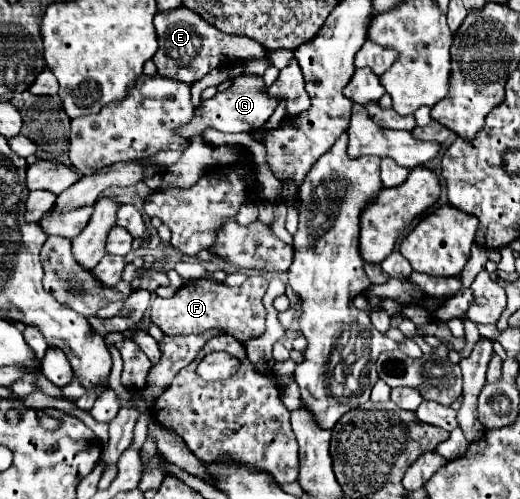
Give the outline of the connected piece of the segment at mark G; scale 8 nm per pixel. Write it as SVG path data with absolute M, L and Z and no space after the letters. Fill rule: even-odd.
M241 75L235 77L231 87L227 87L225 91L217 91L215 97L207 99L203 103L203 107L199 107L195 111L195 117L189 125L185 125L183 129L179 129L177 133L183 137L191 137L195 133L203 133L207 127L219 129L223 133L241 133L241 131L249 131L253 127L261 127L267 123L267 119L271 117L273 109L279 105L279 101L275 101L275 97L271 97L267 93L267 85L263 81L261 75Z

